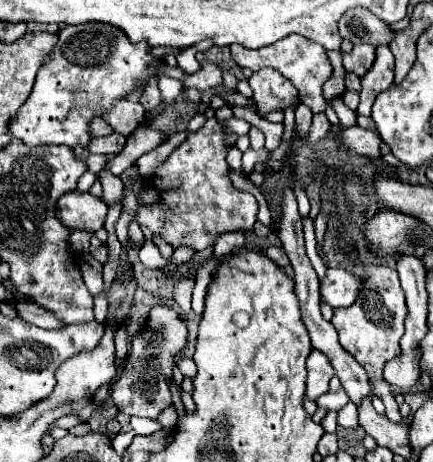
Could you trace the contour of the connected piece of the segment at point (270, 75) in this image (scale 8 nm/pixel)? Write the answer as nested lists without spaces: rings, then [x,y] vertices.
[[[258,70],[248,82],[260,112],[284,110],[290,104],[298,104],[298,90],[278,70]]]

